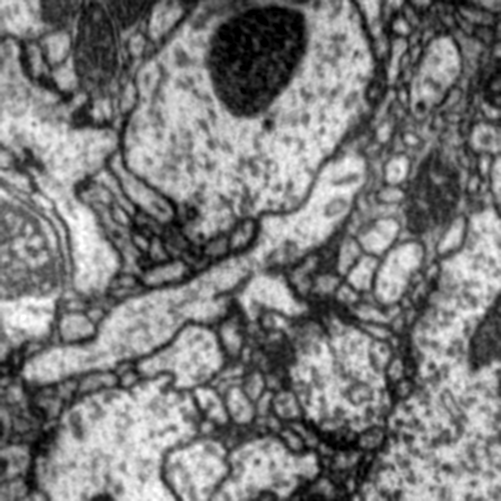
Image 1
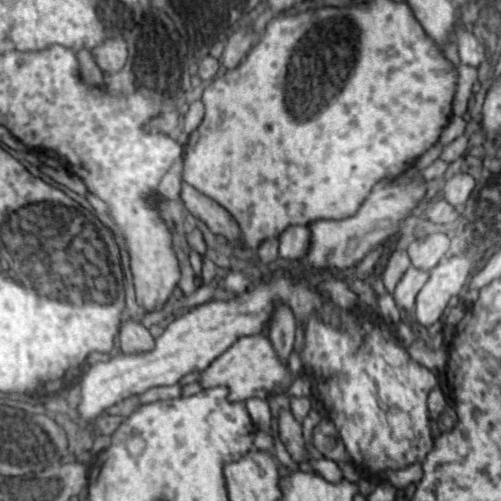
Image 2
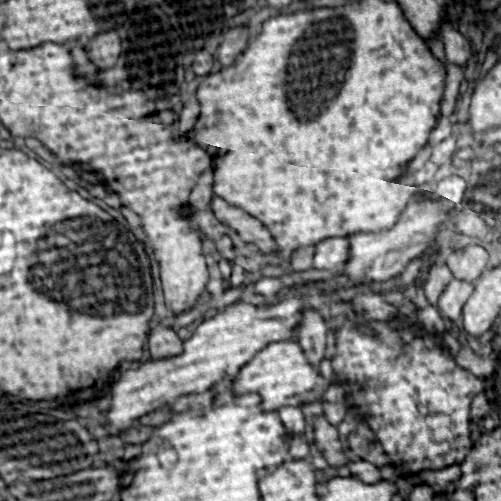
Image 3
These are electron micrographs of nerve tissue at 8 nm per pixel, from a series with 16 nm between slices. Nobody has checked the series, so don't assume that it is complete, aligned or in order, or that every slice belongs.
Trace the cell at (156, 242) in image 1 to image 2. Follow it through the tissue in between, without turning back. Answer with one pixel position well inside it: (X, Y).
(209, 271)

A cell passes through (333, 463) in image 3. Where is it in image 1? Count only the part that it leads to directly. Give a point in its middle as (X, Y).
(242, 410)

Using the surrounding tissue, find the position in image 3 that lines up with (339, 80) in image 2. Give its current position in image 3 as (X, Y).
(336, 82)

